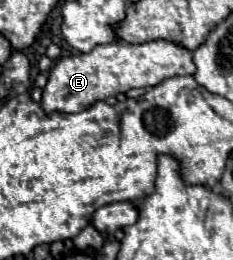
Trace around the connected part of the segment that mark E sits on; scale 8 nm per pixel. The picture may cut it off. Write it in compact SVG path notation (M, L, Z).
M154 40L146 44L100 44L88 54L58 58L48 74L40 106L44 112L80 112L100 100L128 92L130 88L150 88L170 76L194 72L196 64L192 62L192 52L174 42Z

